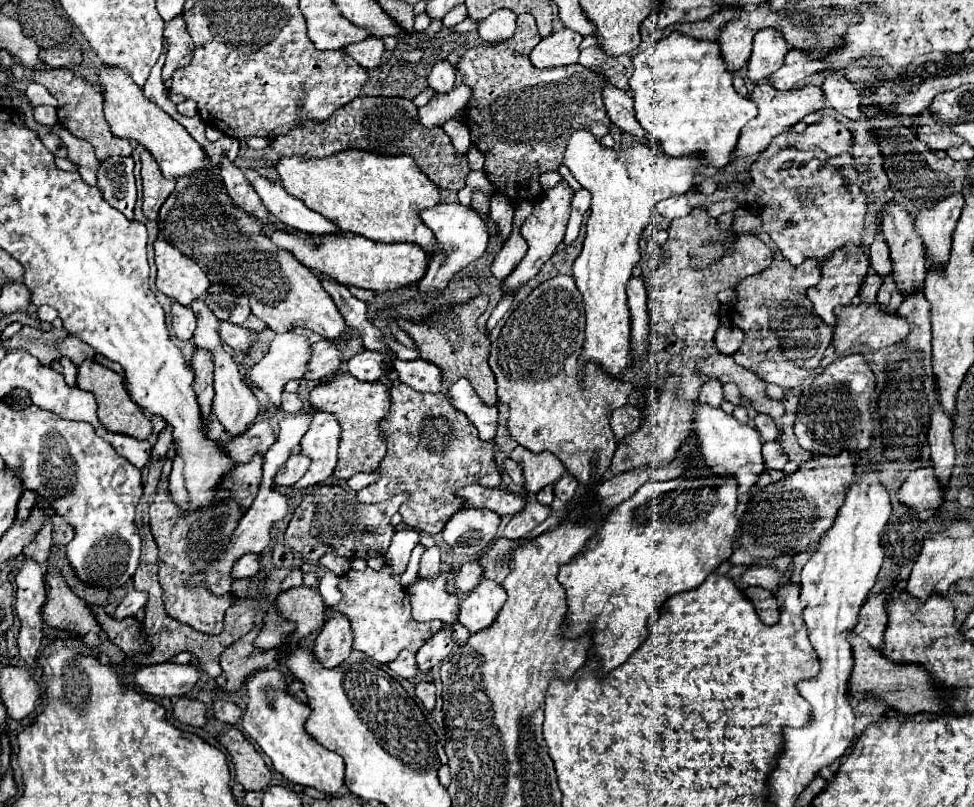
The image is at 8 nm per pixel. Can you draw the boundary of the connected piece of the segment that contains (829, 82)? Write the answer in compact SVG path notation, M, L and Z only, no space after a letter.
M830 71L824 77L824 95L826 95L826 105L834 107L838 113L846 115L848 119L858 119L860 117L860 95L858 89L852 81L846 79L844 71Z

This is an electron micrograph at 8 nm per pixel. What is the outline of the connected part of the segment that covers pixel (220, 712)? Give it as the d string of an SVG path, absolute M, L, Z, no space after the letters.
M218 699L212 707L212 713L214 717L218 717L220 721L224 723L236 723L240 717L242 717L242 709L232 703L232 701L224 701L224 699Z

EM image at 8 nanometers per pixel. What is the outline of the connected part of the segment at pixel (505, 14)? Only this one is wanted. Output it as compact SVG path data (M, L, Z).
M508 9L496 10L478 23L478 33L486 43L502 43L514 35L517 15Z

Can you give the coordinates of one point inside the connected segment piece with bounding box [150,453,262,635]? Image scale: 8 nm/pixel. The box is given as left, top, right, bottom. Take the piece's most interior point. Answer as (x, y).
(187, 540)

